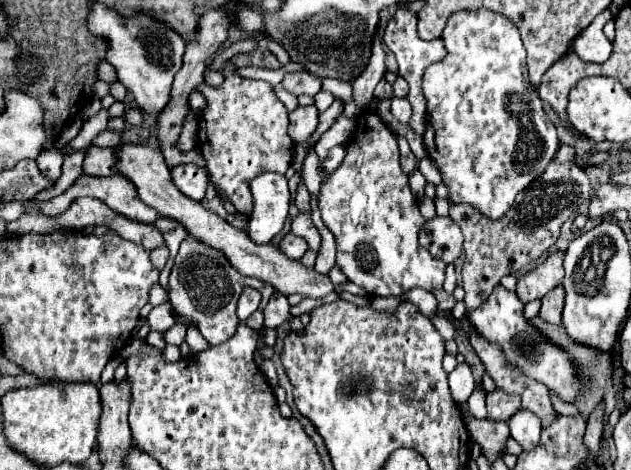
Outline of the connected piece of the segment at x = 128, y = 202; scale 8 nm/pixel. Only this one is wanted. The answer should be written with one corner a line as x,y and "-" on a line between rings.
116,174
116,176
108,176
108,178
94,178
94,176
80,176
64,194
60,194
60,196
56,196
56,198
52,198
50,202
44,202
42,206
40,206
40,210
34,210
32,208
32,212
42,212
42,214
46,214
46,216
58,216
58,214
62,214
76,198
80,198
80,196
90,196
90,198
98,198
98,200
102,200
104,204
108,204
114,212
118,212
118,214
124,214
126,218
132,218
132,220
138,220
138,222
146,222
146,224
152,224
156,218
158,218
158,212
154,210
154,208
150,208
148,204
144,204
140,198
138,198
138,192
136,192
136,188
134,188
134,184
128,180
128,178
124,178
124,176
120,176
120,174

